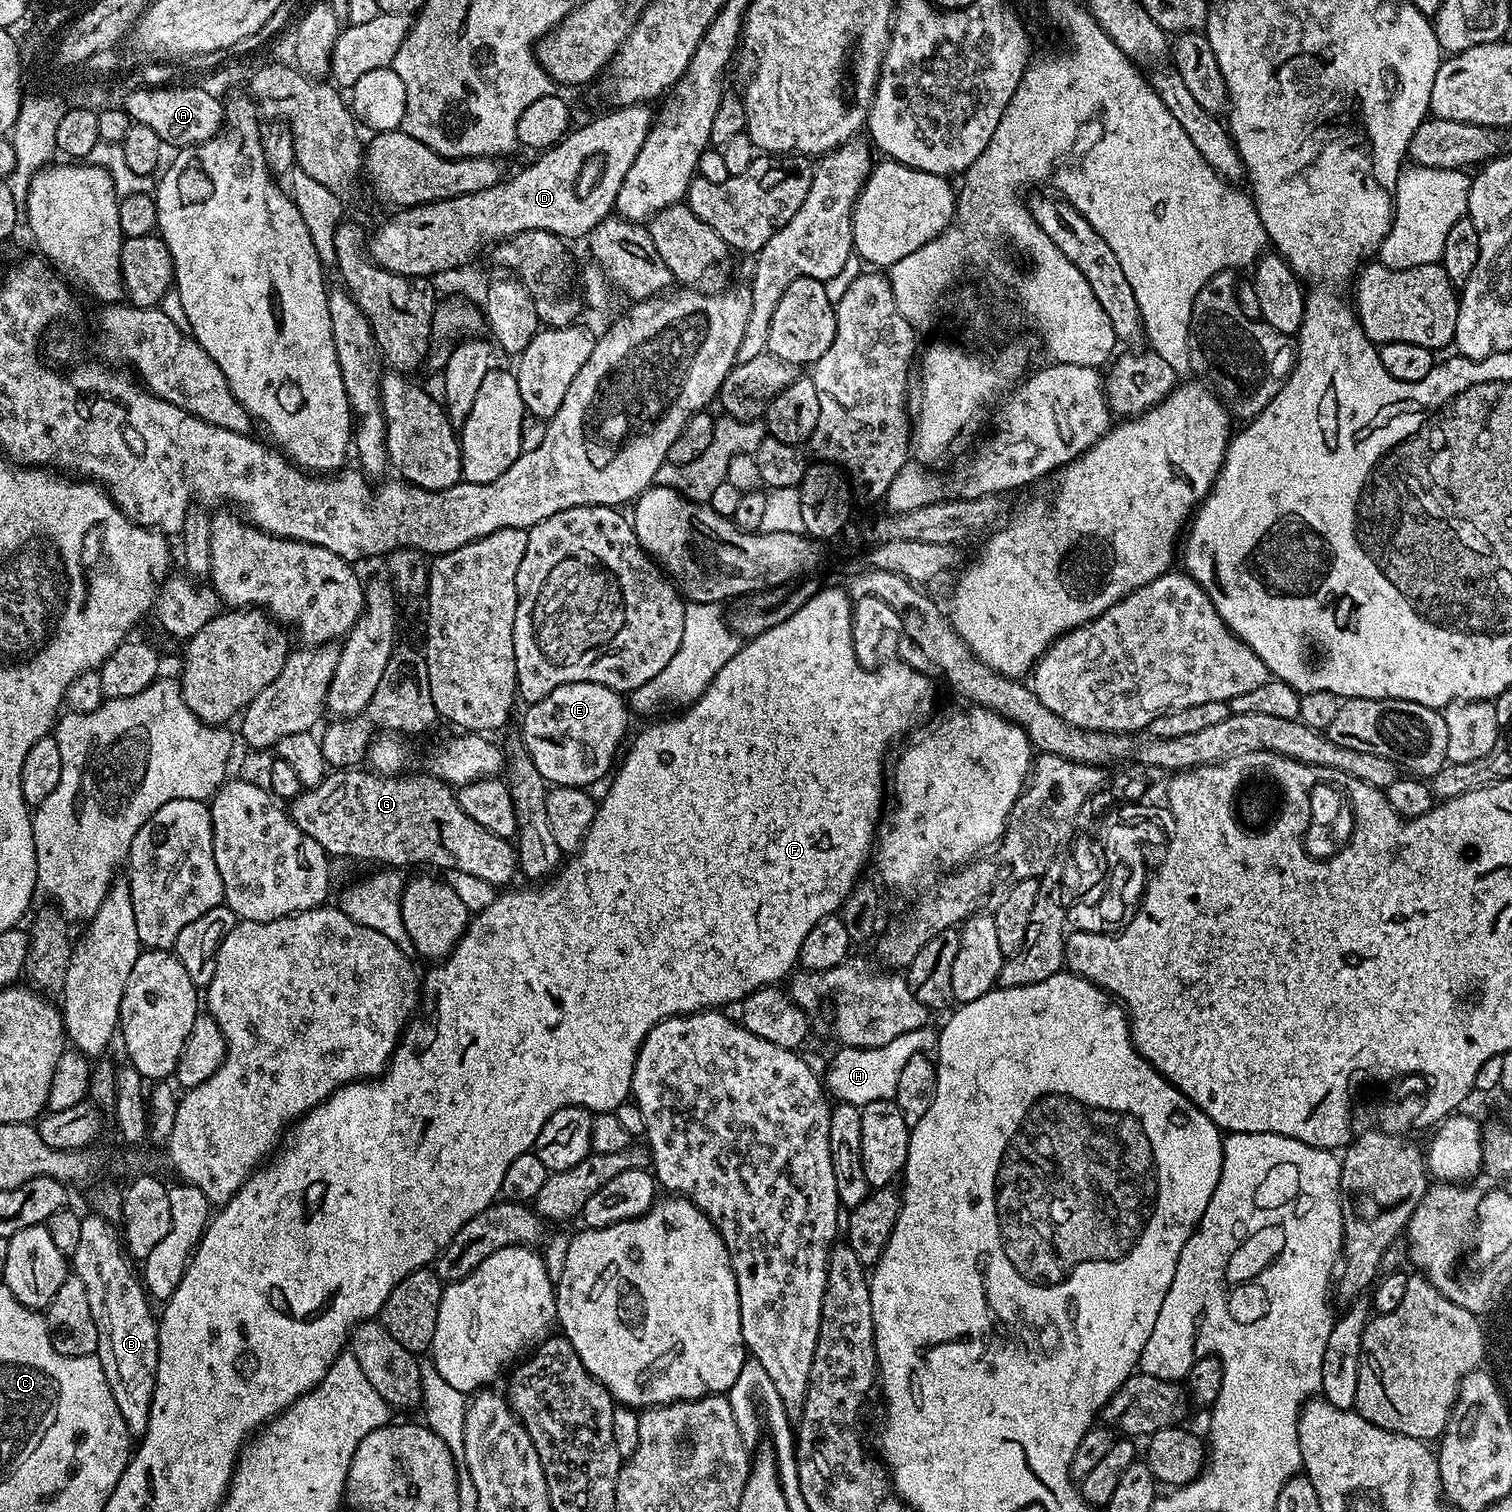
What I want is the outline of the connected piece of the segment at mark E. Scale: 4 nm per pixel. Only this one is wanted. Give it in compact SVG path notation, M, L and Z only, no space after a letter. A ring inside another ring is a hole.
M574 682L558 686L525 709L522 748L538 766L538 774L545 782L552 786L592 786L588 784L609 775L612 755L630 717L629 705L621 693L594 682Z

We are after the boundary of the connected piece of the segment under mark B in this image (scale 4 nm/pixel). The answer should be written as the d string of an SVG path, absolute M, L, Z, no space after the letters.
M95 1214L85 1215L80 1224L78 1246L70 1255L70 1268L81 1280L89 1299L90 1314L97 1327L95 1355L100 1358L106 1382L129 1433L143 1434L156 1381L157 1321L154 1312L152 1316L148 1309L150 1300L144 1284L135 1271L132 1273L133 1265L126 1259L117 1229L115 1232L109 1221Z

